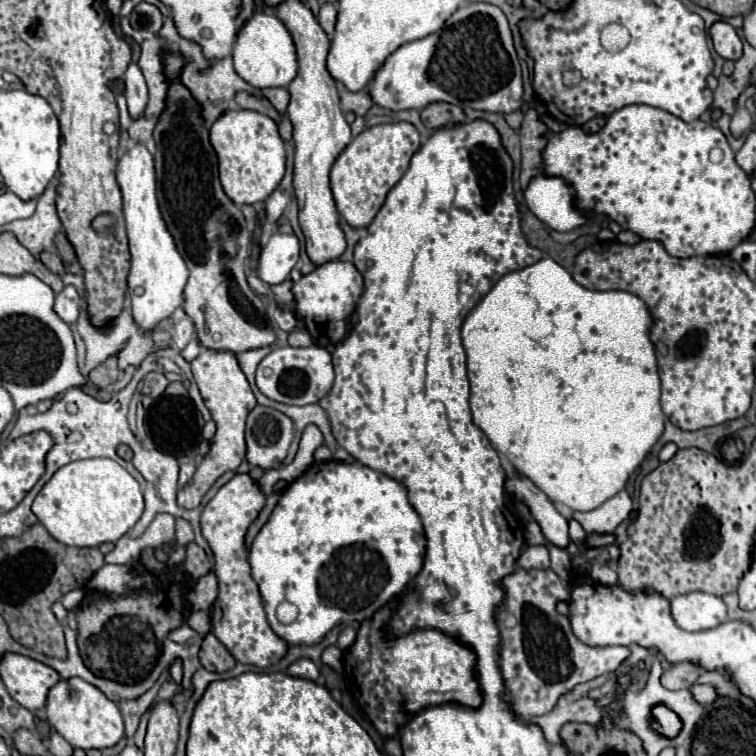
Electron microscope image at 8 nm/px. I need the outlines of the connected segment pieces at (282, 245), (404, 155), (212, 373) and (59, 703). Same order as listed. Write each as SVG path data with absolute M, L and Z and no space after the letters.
M275 233L261 251L259 277L269 285L279 285L289 279L289 273L297 261L299 239L295 235Z
M397 121L365 129L343 149L331 167L331 189L339 215L353 229L365 229L373 221L389 189L403 177L413 153L417 153L419 147L421 137L415 125Z
M205 349L203 353L199 353L199 357L195 357L191 361L191 371L193 371L193 379L201 391L201 397L205 399L205 405L209 407L211 417L217 425L217 433L211 439L211 449L205 455L203 463L197 467L191 483L181 487L177 493L177 503L179 503L179 507L185 507L185 509L199 507L199 503L201 503L203 495L209 491L209 487L225 471L235 471L241 465L247 451L245 442L247 415L257 405L255 395L247 383L247 377L241 371L241 365L233 353Z
M73 677L69 681L59 681L55 687L51 687L47 695L45 711L47 711L47 719L59 731L59 735L67 739L73 747L85 751L113 747L125 735L125 723L119 707L113 701L109 701L95 685L79 677Z

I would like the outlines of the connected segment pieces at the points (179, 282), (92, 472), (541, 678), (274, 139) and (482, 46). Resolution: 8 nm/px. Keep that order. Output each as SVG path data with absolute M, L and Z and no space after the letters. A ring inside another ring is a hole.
M143 143L133 145L119 159L117 183L123 193L123 215L131 251L129 297L131 297L133 319L141 329L151 331L159 321L171 317L173 311L183 303L183 287L187 283L189 271L161 217L155 195L153 157Z
M83 459L61 467L33 501L33 513L45 529L71 547L97 547L121 539L143 515L139 483L113 459Z
M517 569L503 579L505 599L497 609L501 629L501 671L505 677L505 699L523 717L549 713L557 699L571 693L575 685L617 671L631 655L629 647L593 647L575 637L571 621L557 613L559 601L571 599L571 589L551 569Z
M227 111L219 121L211 127L211 143L219 157L219 179L223 185L223 191L235 205L253 205L257 201L265 201L281 183L285 175L285 145L279 137L277 123L257 111Z
M467 3L437 33L401 45L375 73L369 93L375 105L391 111L425 109L433 101L491 113L513 113L521 107L521 63L505 13L497 5Z

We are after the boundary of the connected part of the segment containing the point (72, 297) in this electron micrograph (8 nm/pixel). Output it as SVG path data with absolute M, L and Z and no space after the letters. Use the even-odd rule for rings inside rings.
M67 285L57 297L55 297L55 313L65 321L65 323L75 323L79 317L79 293L73 285Z

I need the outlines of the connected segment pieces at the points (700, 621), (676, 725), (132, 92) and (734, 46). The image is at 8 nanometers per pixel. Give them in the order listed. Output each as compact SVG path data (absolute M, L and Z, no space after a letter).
M709 593L677 595L669 603L675 623L685 631L713 629L727 621L723 599Z
M657 705L653 709L653 729L657 729L665 737L675 737L681 729L681 721L671 709Z
M131 63L125 71L125 97L129 105L129 115L133 119L139 117L147 105L147 85L137 63Z
M715 23L711 27L713 47L715 51L729 61L739 61L743 57L743 43L737 35L737 31L729 23Z

